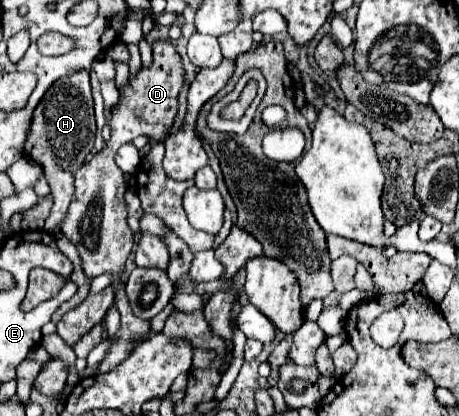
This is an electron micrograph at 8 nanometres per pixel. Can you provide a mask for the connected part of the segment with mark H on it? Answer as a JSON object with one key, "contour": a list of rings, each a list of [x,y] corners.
{"contour":[[[76,71],[74,75],[60,77],[38,103],[24,145],[24,155],[30,155],[32,161],[42,165],[51,188],[53,206],[43,227],[47,232],[52,232],[68,211],[68,205],[74,197],[74,173],[84,165],[86,155],[92,151],[94,133],[96,121],[88,71]]]}

